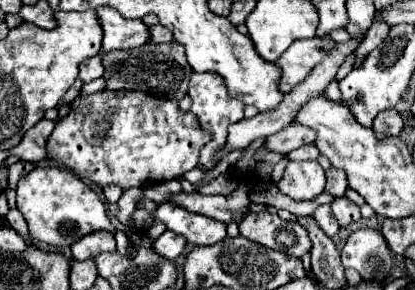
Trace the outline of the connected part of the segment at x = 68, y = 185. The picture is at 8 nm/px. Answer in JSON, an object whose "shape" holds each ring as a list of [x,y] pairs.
{"shape":[[[35,167],[31,173],[23,175],[17,185],[17,207],[27,219],[29,233],[53,247],[69,247],[83,235],[97,229],[115,229],[97,193],[77,175],[59,167]]]}

